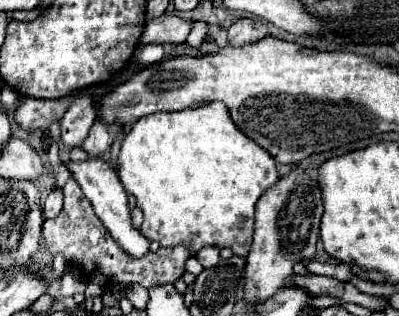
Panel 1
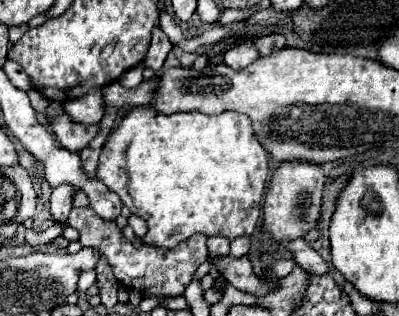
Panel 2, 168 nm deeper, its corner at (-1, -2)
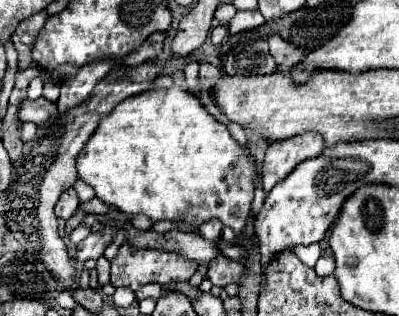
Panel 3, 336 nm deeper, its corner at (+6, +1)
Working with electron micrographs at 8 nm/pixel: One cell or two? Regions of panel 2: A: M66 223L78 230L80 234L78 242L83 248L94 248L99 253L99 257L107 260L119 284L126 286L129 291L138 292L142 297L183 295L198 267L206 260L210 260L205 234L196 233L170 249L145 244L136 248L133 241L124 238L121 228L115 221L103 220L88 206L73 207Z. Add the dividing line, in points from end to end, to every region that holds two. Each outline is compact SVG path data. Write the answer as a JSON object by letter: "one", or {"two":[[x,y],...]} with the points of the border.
{"A":"one"}

